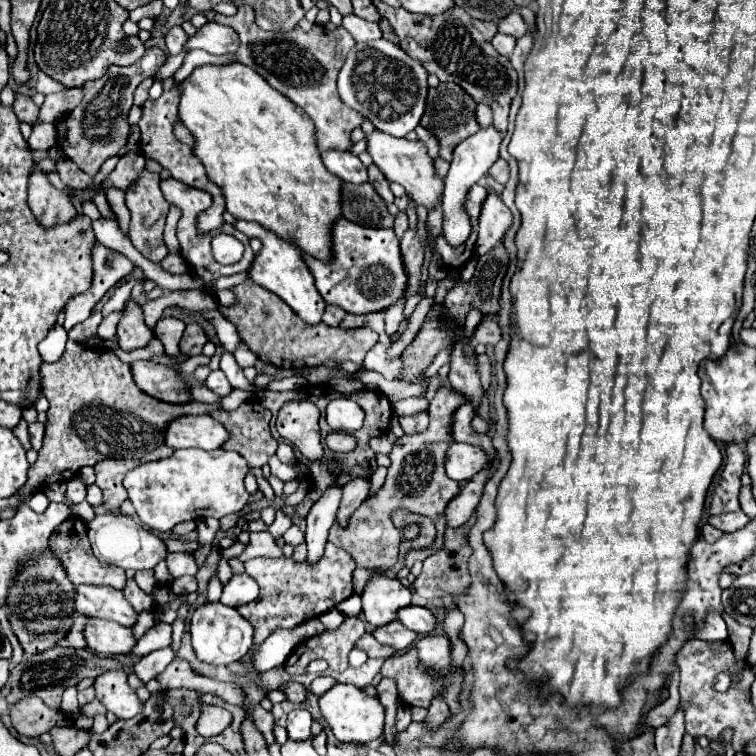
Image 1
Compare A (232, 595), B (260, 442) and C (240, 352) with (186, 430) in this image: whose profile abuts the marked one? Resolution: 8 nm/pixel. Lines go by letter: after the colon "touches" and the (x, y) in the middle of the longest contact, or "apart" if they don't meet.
A: apart
B: touches (224, 427)
C: apart

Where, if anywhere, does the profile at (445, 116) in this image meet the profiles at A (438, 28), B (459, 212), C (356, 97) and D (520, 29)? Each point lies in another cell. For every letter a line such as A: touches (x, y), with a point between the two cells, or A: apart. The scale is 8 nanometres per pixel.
A: touches (462, 89)
B: touches (460, 142)
C: touches (425, 106)
D: apart

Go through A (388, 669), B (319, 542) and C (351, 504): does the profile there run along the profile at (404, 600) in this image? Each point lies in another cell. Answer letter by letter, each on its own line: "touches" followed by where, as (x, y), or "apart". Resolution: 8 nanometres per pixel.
A: apart
B: apart
C: apart

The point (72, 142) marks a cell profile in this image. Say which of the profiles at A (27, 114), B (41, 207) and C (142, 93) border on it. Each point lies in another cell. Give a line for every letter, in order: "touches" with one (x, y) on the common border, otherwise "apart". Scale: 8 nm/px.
A: apart
B: apart
C: touches (138, 85)

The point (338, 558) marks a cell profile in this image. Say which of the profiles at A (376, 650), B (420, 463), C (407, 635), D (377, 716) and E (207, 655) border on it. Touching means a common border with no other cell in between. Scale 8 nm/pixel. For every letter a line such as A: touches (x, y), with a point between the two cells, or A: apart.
A: apart
B: touches (344, 551)
C: apart
D: apart
E: touches (249, 622)

